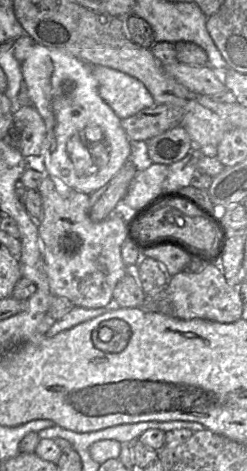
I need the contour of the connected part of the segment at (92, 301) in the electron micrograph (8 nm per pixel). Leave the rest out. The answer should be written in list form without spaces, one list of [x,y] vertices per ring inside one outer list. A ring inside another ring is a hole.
[[[47,174],[38,191],[43,205],[43,219],[38,226],[40,253],[44,258],[52,295],[65,297],[77,307],[110,308],[113,305],[115,286],[129,272],[121,257],[121,247],[129,237],[129,212],[116,212],[100,222],[94,222],[90,218],[89,195],[74,190]]]

